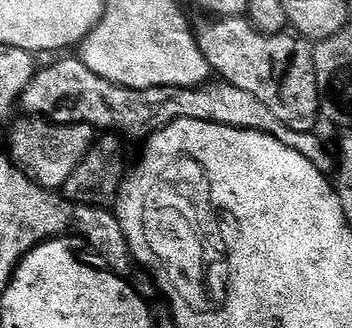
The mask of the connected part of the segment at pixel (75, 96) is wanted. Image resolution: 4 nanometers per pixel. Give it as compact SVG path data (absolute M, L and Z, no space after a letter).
M75 58L75 60L59 60L56 64L49 65L48 68L40 67L35 77L25 86L21 95L21 105L23 104L24 110L28 112L24 113L31 118L42 118L52 124L89 124L96 130L114 130L124 137L132 136L133 139L139 140L138 142L146 141L147 137L157 130L178 120L200 120L221 126L244 128L261 134L269 134L277 138L279 142L284 142L285 146L309 158L318 173L327 174L330 171L332 173L336 169L336 151L334 153L324 140L318 137L318 133L292 130L281 118L277 117L277 114L273 113L273 110L269 110L269 106L265 106L265 102L261 102L261 98L249 94L249 90L241 90L226 82L218 83L208 82L198 88L178 88L177 86L126 88L93 74L93 70L89 70L89 66L85 66L82 59Z

